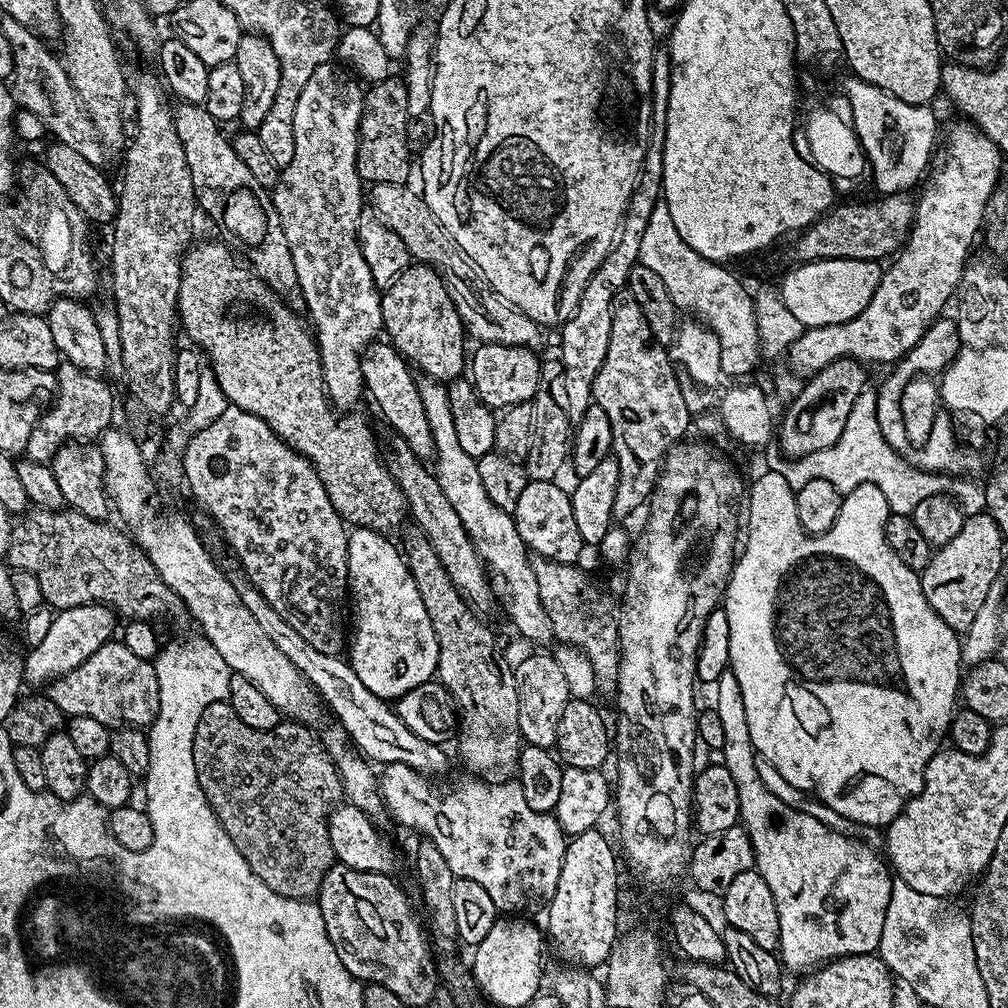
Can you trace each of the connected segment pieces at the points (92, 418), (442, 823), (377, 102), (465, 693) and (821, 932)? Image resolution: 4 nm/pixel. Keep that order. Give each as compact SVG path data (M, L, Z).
M63 361L55 371L57 394L52 405L41 413L34 430L30 432L24 454L27 459L36 463L49 463L54 454L64 443L79 440L94 440L102 436L104 432L113 425L114 418L114 396L104 379L97 373L86 373L81 368L74 366L68 361Z
M386 764L383 765L382 771L378 776L380 786L380 797L384 800L384 807L387 815L393 816L398 823L404 828L413 828L416 832L421 832L421 837L430 839L434 842L434 846L438 846L442 858L446 858L446 862L450 866L450 870L456 875L458 880L469 880L470 882L478 882L478 886L482 886L482 890L486 890L486 894L490 894L490 902L494 902L497 913L500 914L532 914L535 908L543 909L554 898L554 894L558 890L558 874L562 874L562 862L564 855L568 849L568 840L566 833L562 830L560 823L556 821L555 815L547 812L539 812L538 810L530 810L530 805L526 802L526 797L522 794L522 786L515 779L508 780L505 784L491 784L491 779L477 778L475 775L465 775L465 780L457 786L453 792L448 792L445 796L439 796L436 792L431 792L424 785L425 777L421 773L414 771L410 766L405 764Z
M400 78L377 80L364 93L360 144L357 146L357 172L369 185L404 184L408 180L408 152L410 153L410 145L404 81Z
M412 530L408 536L408 541L402 544L402 552L408 562L408 569L414 578L414 586L418 586L418 594L422 594L422 606L426 606L426 614L430 614L430 626L434 626L434 634L438 638L438 662L436 663L436 676L441 684L446 686L446 690L452 695L452 702L455 711L458 713L458 741L460 740L460 760L468 767L467 771L472 774L492 774L488 772L508 772L517 767L520 750L522 747L522 737L520 734L520 723L518 722L518 690L516 689L516 674L514 668L504 661L501 649L496 648L496 636L479 620L477 609L473 608L464 595L450 582L450 574L446 574L446 566L438 562L438 554L434 554L434 546L425 538L419 530Z
M730 670L723 672L716 679L714 691L714 711L722 718L724 735L722 763L733 775L734 786L738 786L740 818L754 846L755 871L766 878L766 886L778 902L781 965L787 971L803 973L840 956L875 953L880 947L882 926L886 926L886 906L890 906L894 883L889 865L870 845L831 832L811 811L799 812L770 794L758 778L758 753L750 738L738 678Z

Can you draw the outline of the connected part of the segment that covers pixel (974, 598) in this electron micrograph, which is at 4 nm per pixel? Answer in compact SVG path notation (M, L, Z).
M969 515L958 535L950 538L946 546L933 551L930 562L920 573L920 585L926 602L930 602L946 626L966 630L970 622L974 622L978 610L982 610L982 602L986 602L986 594L997 587L999 580L996 579L1004 564L1004 544L1006 537L1000 533L992 516Z

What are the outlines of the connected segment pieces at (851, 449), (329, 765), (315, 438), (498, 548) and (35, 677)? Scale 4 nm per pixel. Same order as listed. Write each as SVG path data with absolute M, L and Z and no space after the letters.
M872 390L860 393L854 410L850 410L850 418L846 418L846 430L842 430L842 438L838 438L833 448L806 454L788 462L792 464L783 465L784 477L792 489L806 486L806 482L814 478L826 478L826 482L842 494L854 491L860 484L877 484L878 490L886 494L886 502L893 513L910 514L922 498L930 498L945 487L944 476L920 471L888 444L880 433L876 417L876 395Z
M227 700L210 702L210 706L206 706L206 710L202 710L202 718L198 718L198 726L194 730L196 781L200 787L200 793L208 799L208 806L212 808L212 815L218 817L220 825L226 830L226 834L230 834L230 842L234 842L234 846L238 846L242 858L246 858L246 862L250 862L250 870L254 870L254 874L258 874L258 878L262 878L262 882L266 882L266 886L270 886L270 890L295 900L315 897L322 886L322 878L326 878L326 874L333 866L334 857L330 844L328 816L332 813L332 809L341 803L344 796L344 786L340 781L336 762L332 759L332 755L324 749L323 739L317 733L315 736L311 732L312 730L309 725L299 722L281 722L278 726L274 726L274 730L254 730L254 726L246 726L246 722L242 722L242 718L238 718L238 714L234 714L232 705Z
M196 242L189 247L188 251L184 253L184 263L180 266L180 289L176 298L179 327L181 329L184 327L185 334L193 340L189 341L206 357L207 363L211 365L214 374L217 376L222 393L228 399L229 405L233 408L246 410L250 414L254 414L258 418L265 420L291 448L295 448L301 456L312 462L318 478L322 478L322 486L326 486L326 494L330 498L334 510L344 519L345 525L357 528L369 528L375 532L392 534L392 531L403 522L404 516L406 520L406 503L398 482L394 482L394 478L388 473L387 466L384 465L382 453L378 447L378 436L372 433L372 428L368 425L368 420L364 416L352 414L347 417L349 420L345 424L340 424L339 419L341 417L338 415L337 410L332 407L324 386L323 368L320 365L317 340L315 335L310 331L309 325L307 323L304 325L300 321L301 313L297 309L291 308L273 288L266 286L266 282L260 279L247 263L241 262L238 256L237 260L235 254L224 244L199 244L199 242Z
M424 378L418 382L418 390L435 442L434 460L437 461L436 466L434 465L435 478L449 499L450 506L457 511L462 526L466 527L467 536L474 542L475 549L483 558L493 581L504 585L504 598L509 602L506 610L512 618L516 628L514 630L522 638L528 639L532 645L548 646L544 644L550 642L552 644L554 640L552 623L542 606L542 596L538 594L538 578L534 578L528 547L518 534L515 517L494 506L486 494L486 488L482 485L481 474L477 468L477 459L468 455L459 445L453 411L450 410L447 385L441 381Z
M83 604L73 608L61 608L50 622L46 638L38 645L27 649L24 656L24 678L29 685L47 686L59 676L64 676L90 658L104 644L113 639L112 631L116 628L118 616L109 605Z

